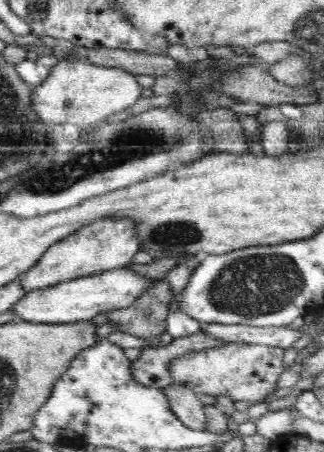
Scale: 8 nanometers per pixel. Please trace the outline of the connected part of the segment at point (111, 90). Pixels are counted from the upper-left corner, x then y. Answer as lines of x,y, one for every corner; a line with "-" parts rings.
58,61
50,69
48,77
33,86
30,104
42,122
52,125
92,125
102,122
109,115
133,106
142,95
138,79
126,70
116,67
104,67
88,62

